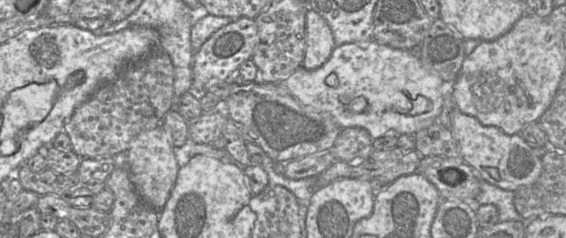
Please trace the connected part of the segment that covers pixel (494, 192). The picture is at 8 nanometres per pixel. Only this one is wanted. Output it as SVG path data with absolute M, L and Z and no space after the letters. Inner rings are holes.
M481 180L480 191L475 198L475 204L492 204L496 206L498 218L501 222L521 220L514 207L514 192L503 190L484 180Z

